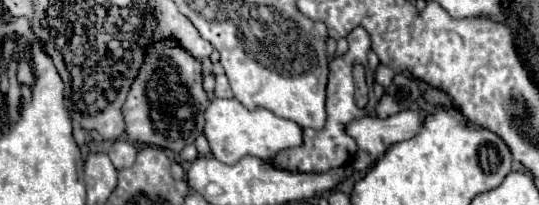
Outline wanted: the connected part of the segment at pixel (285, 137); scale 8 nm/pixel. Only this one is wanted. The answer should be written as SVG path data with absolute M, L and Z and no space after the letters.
M211 99L205 111L205 129L203 135L209 141L211 153L221 163L233 165L245 155L253 155L259 159L271 159L281 149L291 149L301 145L301 127L291 123L289 119L277 117L267 109L245 109L237 99Z

